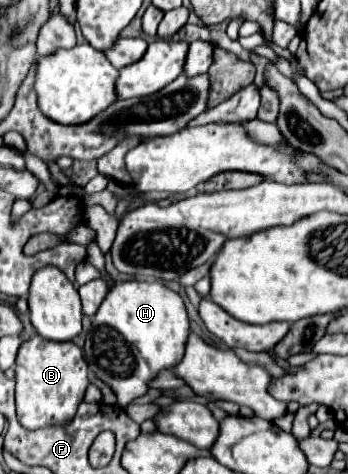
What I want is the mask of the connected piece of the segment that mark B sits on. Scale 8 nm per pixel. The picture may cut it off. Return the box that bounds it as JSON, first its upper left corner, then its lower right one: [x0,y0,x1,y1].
[17,335,89,429]

